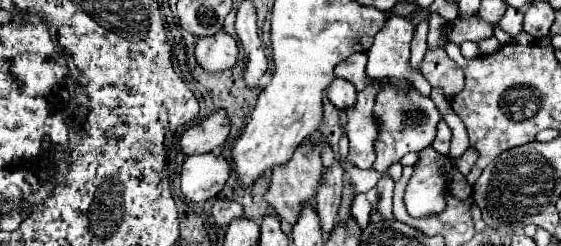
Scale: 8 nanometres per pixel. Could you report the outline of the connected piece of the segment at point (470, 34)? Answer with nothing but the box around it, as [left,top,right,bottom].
[447,16,493,42]

